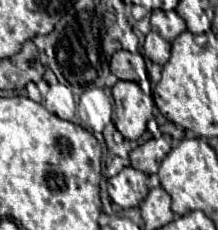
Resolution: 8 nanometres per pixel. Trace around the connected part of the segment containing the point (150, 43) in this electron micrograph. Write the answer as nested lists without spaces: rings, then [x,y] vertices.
[[[151,30],[145,36],[145,42],[143,42],[143,54],[149,60],[153,60],[153,62],[157,62],[157,64],[163,66],[169,60],[169,56],[171,56],[171,44],[165,38],[161,38],[159,32]]]

